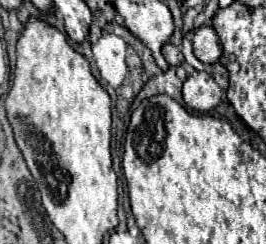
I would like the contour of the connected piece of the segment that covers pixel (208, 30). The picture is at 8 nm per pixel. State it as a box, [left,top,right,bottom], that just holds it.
[191,25,221,63]

